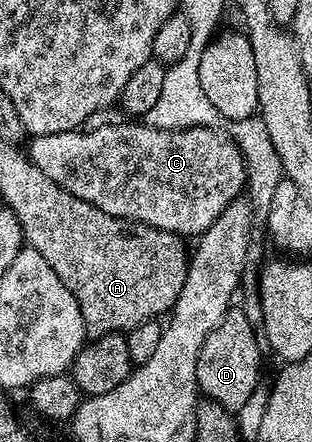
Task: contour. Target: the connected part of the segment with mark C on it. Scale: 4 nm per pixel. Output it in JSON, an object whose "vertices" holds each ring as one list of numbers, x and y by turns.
{"vertices":[[125,121,116,125,106,125,102,129,94,129,93,132,77,129,67,131,66,133,31,136,27,140,27,143,29,143,28,149,26,147,26,155,31,159,35,167,40,169,42,173,46,173,46,177,50,177,50,181,62,185,62,189,66,189,66,193,74,193,74,197,82,197,82,201,86,201,90,205,102,209,102,213,110,213,119,219,133,219,136,223,145,223,163,231,174,232,181,237,189,237,188,235,199,237,218,219,226,205,239,198,239,195,245,190,247,184,247,164,240,152,240,148,232,142,231,138,224,136,223,139,220,134,222,133,210,127,191,127,188,130,166,130,148,127,143,121]]}

